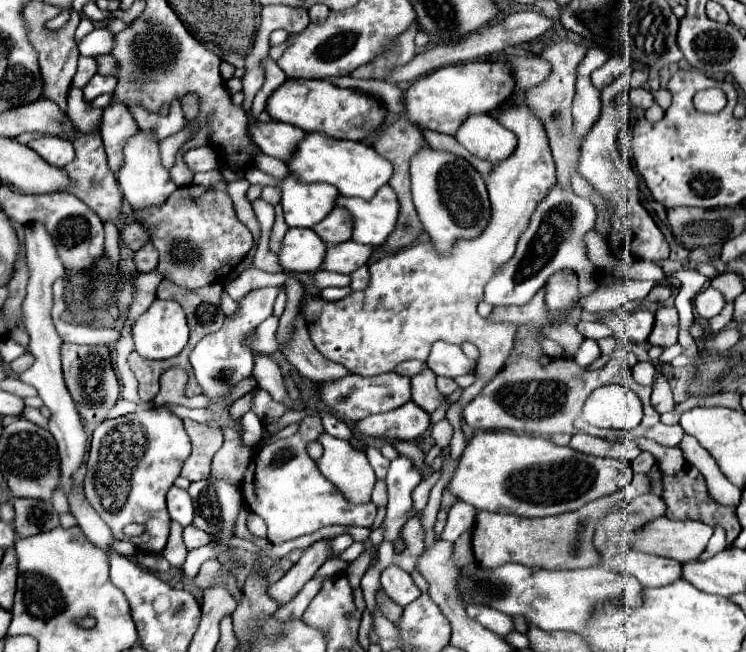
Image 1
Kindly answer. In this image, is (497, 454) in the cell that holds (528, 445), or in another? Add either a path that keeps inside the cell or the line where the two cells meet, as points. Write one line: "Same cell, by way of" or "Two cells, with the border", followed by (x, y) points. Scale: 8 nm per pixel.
Same cell, by way of (513, 450)

